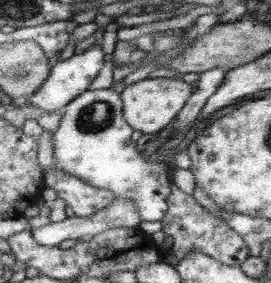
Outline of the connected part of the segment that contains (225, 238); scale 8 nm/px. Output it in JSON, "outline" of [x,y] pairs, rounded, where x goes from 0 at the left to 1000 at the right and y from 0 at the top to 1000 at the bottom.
{"outline":[[[635,643],[631,664],[635,682],[620,693],[624,735],[594,788],[601,823],[642,845],[627,880],[642,926],[668,926],[712,880],[764,894],[812,929],[856,943],[893,936],[923,908],[926,894],[911,855],[867,809],[838,792],[838,781],[827,781],[812,763],[797,767],[790,753],[775,753],[753,724],[738,724],[723,710],[716,689],[679,682],[649,647]]]}

